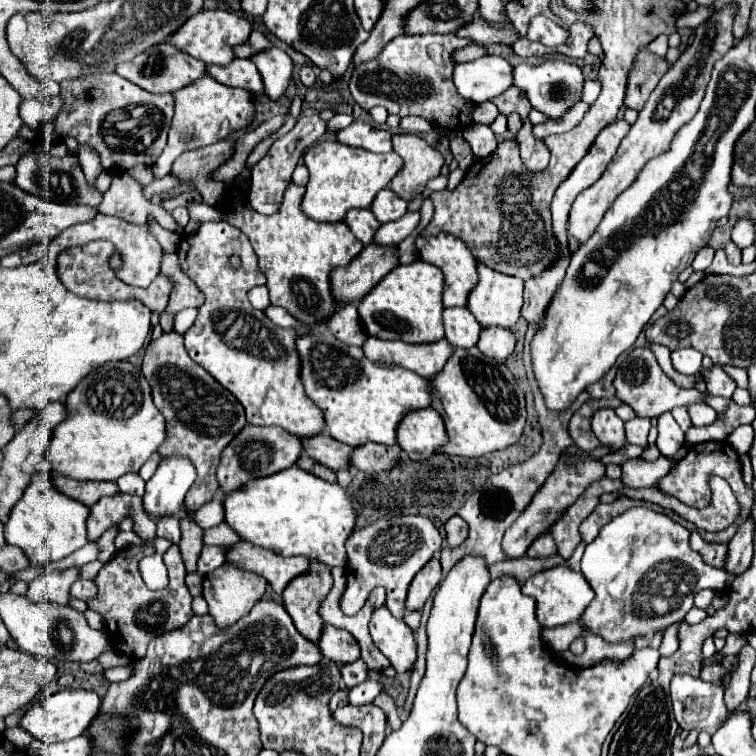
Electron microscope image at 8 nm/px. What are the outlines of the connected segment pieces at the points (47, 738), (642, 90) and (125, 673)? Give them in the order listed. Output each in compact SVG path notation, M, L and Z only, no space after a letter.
M61 690L31 706L27 714L21 718L21 728L25 728L35 738L49 744L71 740L87 730L89 722L95 718L99 710L99 704L101 704L101 698L93 690Z
M647 48L639 50L639 54L635 58L635 66L631 68L631 74L629 74L625 106L639 112L645 106L651 90L655 90L659 78L669 68L671 68L671 64L665 62L663 56L651 54Z
M123 666L123 668L111 668L111 670L105 670L105 676L109 682L115 682L115 680L127 680L133 672L133 666Z

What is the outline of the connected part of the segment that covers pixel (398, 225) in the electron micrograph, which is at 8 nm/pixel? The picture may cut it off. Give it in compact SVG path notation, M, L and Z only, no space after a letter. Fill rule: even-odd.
M407 212L403 218L399 218L395 222L381 224L379 230L375 232L373 242L375 244L385 244L385 246L397 246L401 240L405 240L409 234L415 232L417 224L419 224L419 214Z

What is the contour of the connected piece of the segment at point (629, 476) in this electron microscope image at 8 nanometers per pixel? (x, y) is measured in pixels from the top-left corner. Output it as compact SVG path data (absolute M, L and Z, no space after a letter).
M641 456L627 460L621 464L623 468L623 482L631 488L643 488L643 486L653 486L655 482L659 482L659 478L663 478L665 474L669 474L669 470L673 468L673 460L665 456L659 456L655 462L647 462Z

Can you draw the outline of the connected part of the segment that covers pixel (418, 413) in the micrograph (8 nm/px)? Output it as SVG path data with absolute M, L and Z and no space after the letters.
M433 408L411 410L411 414L403 414L403 422L397 426L397 444L411 460L433 456L445 442L447 434L443 420Z

